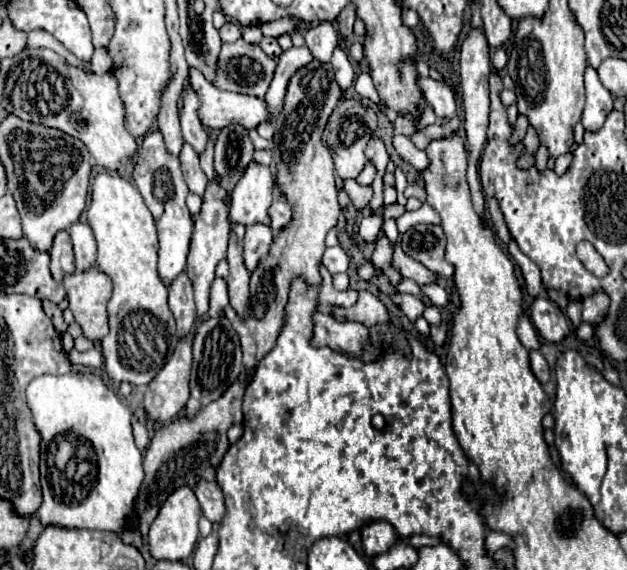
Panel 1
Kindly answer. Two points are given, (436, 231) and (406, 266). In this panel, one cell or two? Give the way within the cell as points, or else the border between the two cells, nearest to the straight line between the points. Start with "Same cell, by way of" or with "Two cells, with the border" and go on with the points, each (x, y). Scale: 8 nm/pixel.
Two cells, with the border (398, 245), (408, 257), (412, 257), (412, 259), (419, 261), (430, 271), (433, 271), (438, 276), (438, 279)

